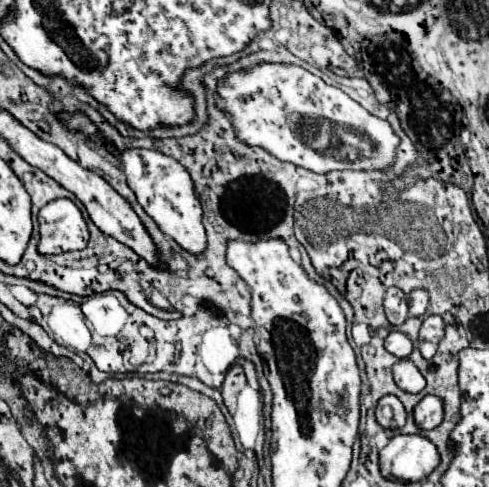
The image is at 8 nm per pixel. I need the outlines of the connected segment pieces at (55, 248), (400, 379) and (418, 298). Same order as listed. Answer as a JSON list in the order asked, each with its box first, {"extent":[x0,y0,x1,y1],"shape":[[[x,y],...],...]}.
[{"extent":[39,198,89,254],"shape":[[[57,198],[39,210],[39,252],[63,254],[83,250],[89,242],[89,230],[81,210],[69,198]]]},{"extent":[393,360,425,394],"shape":[[[399,360],[393,366],[393,380],[401,390],[409,394],[417,394],[425,388],[425,378],[421,376],[421,372],[411,360]]]},{"extent":[407,290,429,316],"shape":[[[413,290],[407,296],[407,302],[409,302],[409,314],[411,316],[423,316],[427,312],[429,298],[427,298],[427,292],[425,290]]]}]

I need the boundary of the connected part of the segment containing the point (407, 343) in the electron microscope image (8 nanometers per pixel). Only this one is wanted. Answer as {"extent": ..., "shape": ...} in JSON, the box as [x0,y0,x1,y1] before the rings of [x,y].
{"extent":[385,330,413,358],"shape":[[[393,330],[385,338],[385,350],[391,352],[393,356],[397,356],[397,358],[407,358],[411,354],[411,350],[413,350],[413,344],[411,344],[411,340],[405,334]]]}

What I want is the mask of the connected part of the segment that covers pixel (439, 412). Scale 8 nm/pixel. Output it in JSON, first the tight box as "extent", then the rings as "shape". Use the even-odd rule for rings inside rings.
{"extent":[413,396,443,430],"shape":[[[425,396],[413,408],[413,420],[421,430],[433,430],[443,420],[443,400],[435,396]]]}

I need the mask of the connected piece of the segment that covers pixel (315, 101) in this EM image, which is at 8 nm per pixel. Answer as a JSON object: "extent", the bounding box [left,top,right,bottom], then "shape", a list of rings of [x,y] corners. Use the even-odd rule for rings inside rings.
{"extent":[217,64,399,174],"shape":[[[257,64],[249,70],[239,70],[223,76],[217,82],[217,94],[223,102],[219,106],[231,120],[235,138],[247,146],[259,146],[283,162],[303,166],[317,174],[331,170],[383,170],[393,164],[399,138],[379,118],[371,118],[355,100],[335,86],[325,84],[319,76],[295,64]]]}

